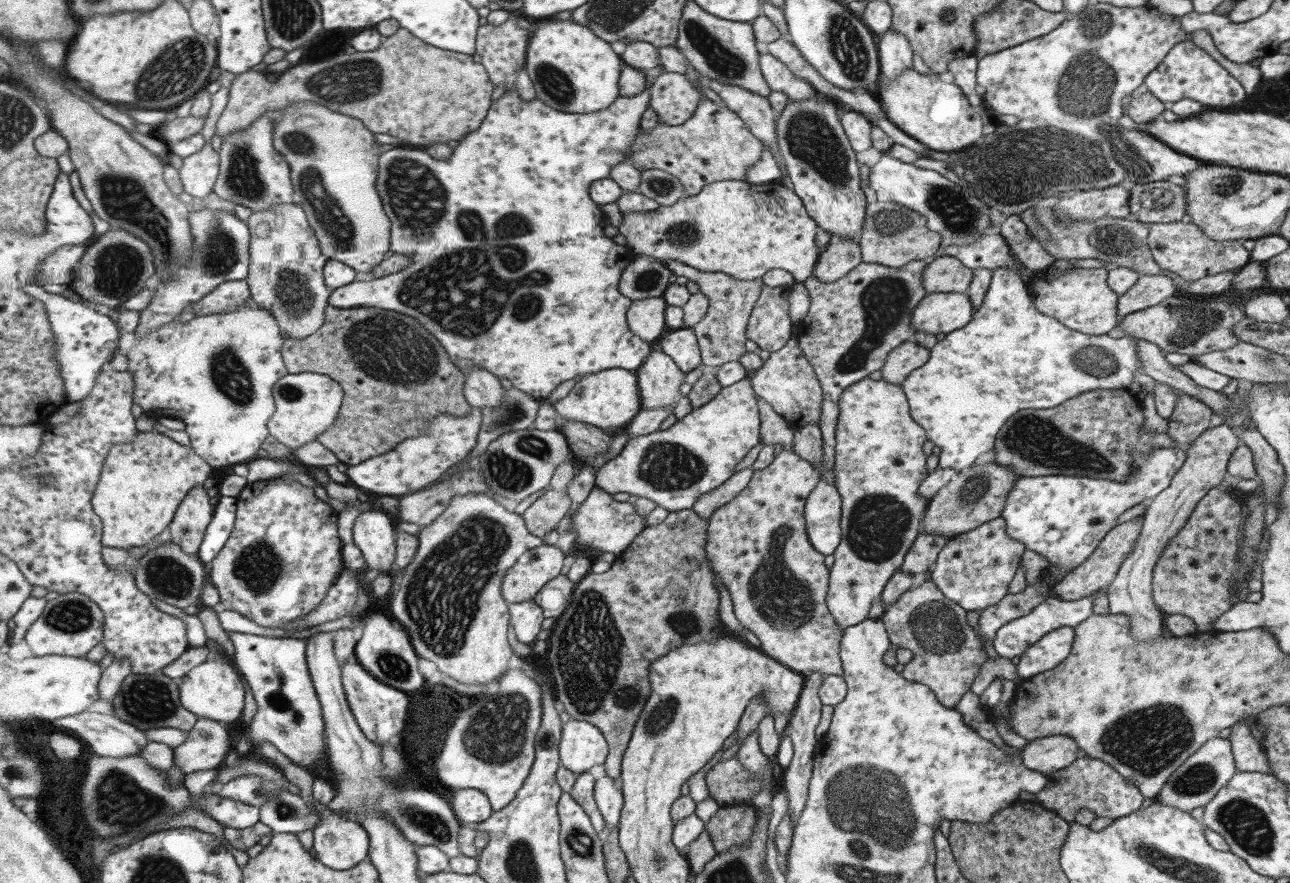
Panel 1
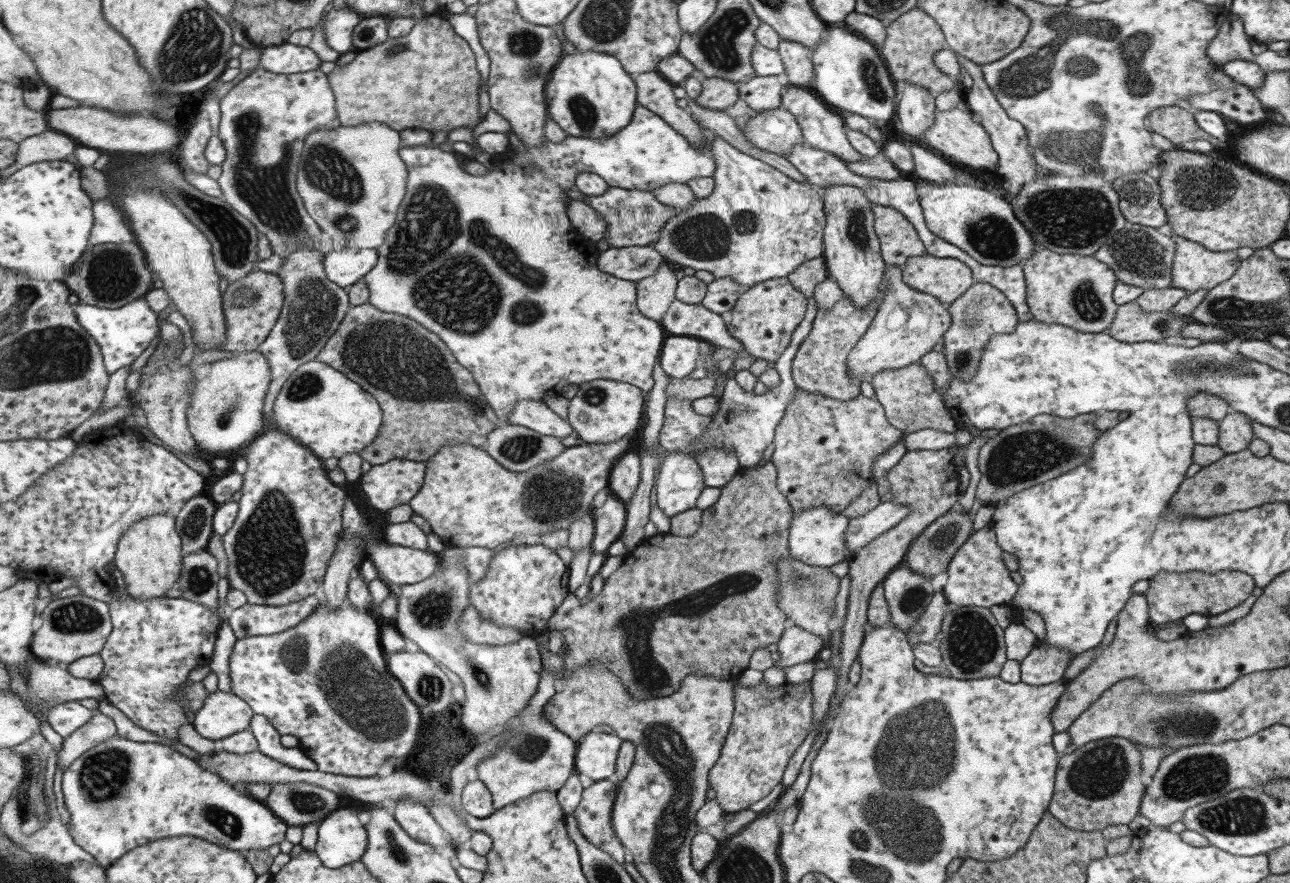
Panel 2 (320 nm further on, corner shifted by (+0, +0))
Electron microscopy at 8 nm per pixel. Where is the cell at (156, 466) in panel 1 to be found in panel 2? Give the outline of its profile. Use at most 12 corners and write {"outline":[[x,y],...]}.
{"outline":[[175,517],[134,524],[114,558],[140,600],[177,588],[184,567]]}

